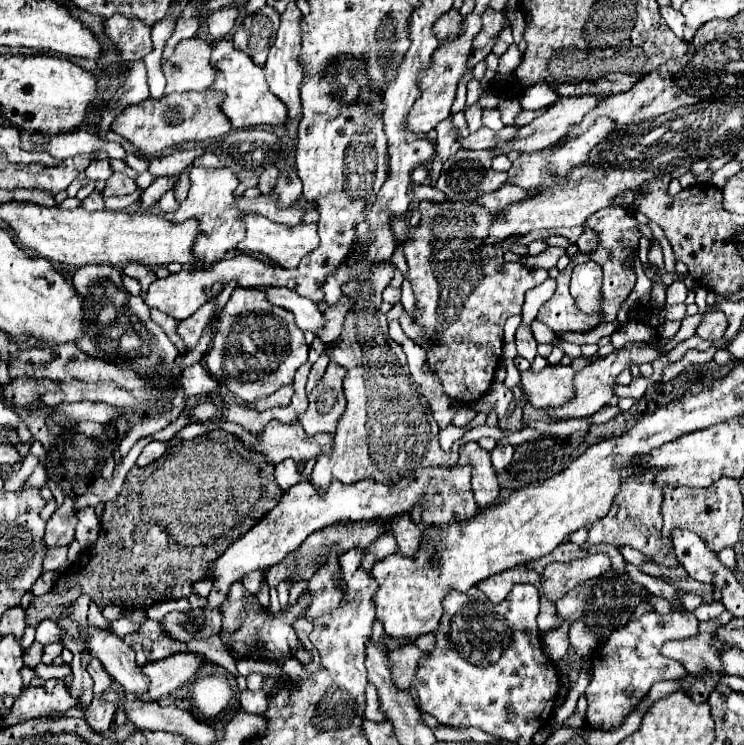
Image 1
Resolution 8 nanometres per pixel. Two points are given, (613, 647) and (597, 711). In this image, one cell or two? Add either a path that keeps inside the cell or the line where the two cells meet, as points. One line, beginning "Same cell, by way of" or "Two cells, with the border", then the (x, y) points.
Same cell, by way of (612, 679)

